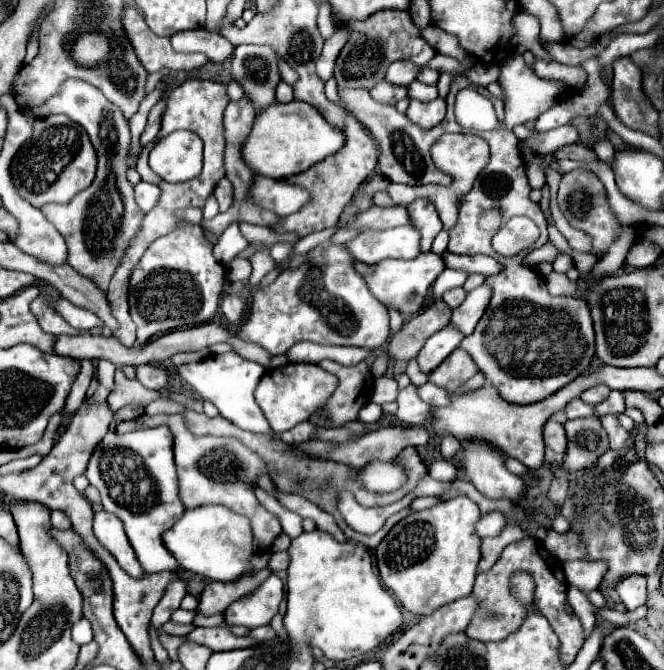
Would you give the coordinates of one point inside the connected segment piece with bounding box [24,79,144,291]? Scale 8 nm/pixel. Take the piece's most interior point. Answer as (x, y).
(98, 224)

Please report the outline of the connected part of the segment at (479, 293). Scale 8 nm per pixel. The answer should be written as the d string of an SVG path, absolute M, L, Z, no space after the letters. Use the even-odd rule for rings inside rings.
M486 283L476 287L474 291L470 291L468 297L464 299L464 303L452 311L452 323L464 335L470 335L474 331L476 323L480 321L480 317L484 315L490 297L492 297L492 293L490 293L490 287Z

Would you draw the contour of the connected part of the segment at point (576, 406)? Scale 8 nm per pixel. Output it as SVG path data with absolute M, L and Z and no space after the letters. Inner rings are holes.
M572 399L568 405L566 405L566 417L568 419L578 419L578 417L596 417L596 411L594 411L594 405L588 405L584 403L582 399Z

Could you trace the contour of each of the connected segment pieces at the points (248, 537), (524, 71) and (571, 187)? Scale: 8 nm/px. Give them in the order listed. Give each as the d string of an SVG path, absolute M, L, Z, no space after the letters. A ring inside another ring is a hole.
M202 505L188 509L178 523L164 533L164 545L178 559L182 569L202 575L210 581L232 581L240 575L248 575L252 569L252 527L248 517L238 515L222 505Z
M513 57L513 62L505 62L501 66L500 79L498 79L502 91L504 91L504 105L506 105L506 119L504 127L512 129L514 125L534 121L538 119L544 111L548 111L554 105L568 103L574 89L566 85L564 81L552 81L552 79L540 79L532 69L529 69L523 57Z
M576 169L570 171L566 175L562 175L560 181L560 189L558 189L558 207L564 209L564 217L568 219L568 223L576 229L586 231L588 235L592 235L592 247L594 247L594 255L604 255L608 251L608 247L612 245L612 241L618 235L618 221L614 219L610 207L608 207L608 199L606 199L606 189L602 185L602 181L586 169Z

